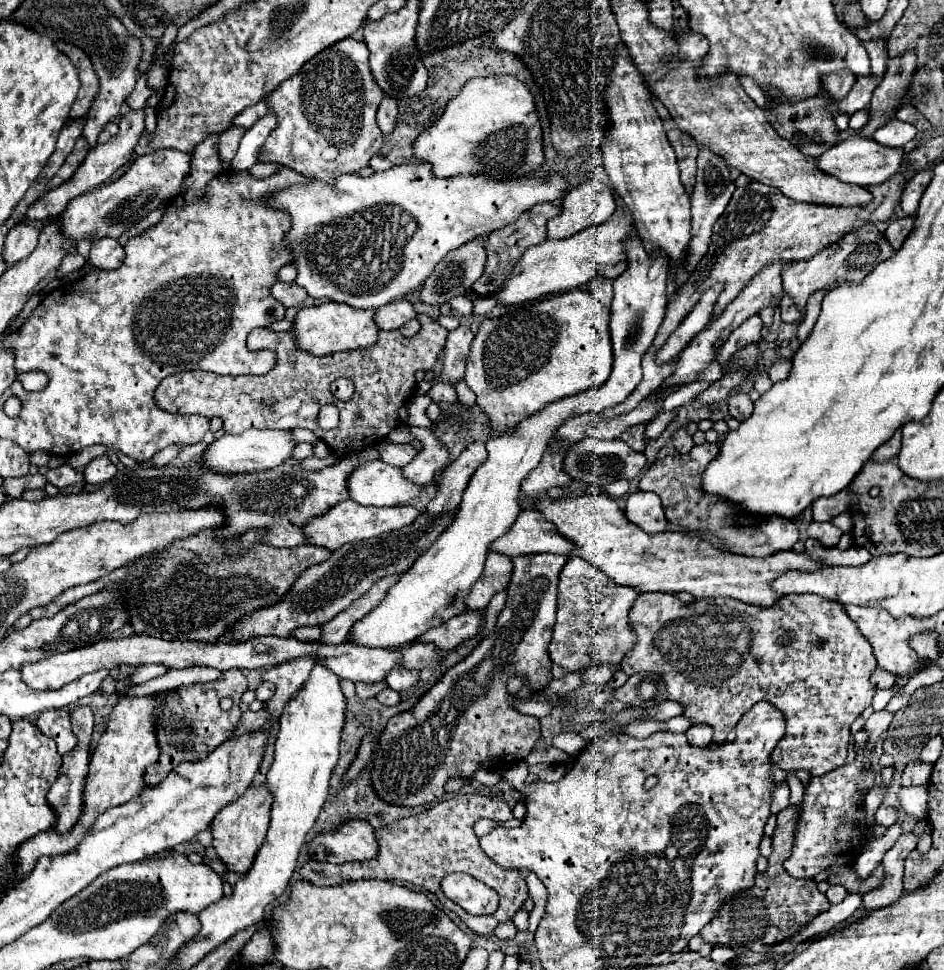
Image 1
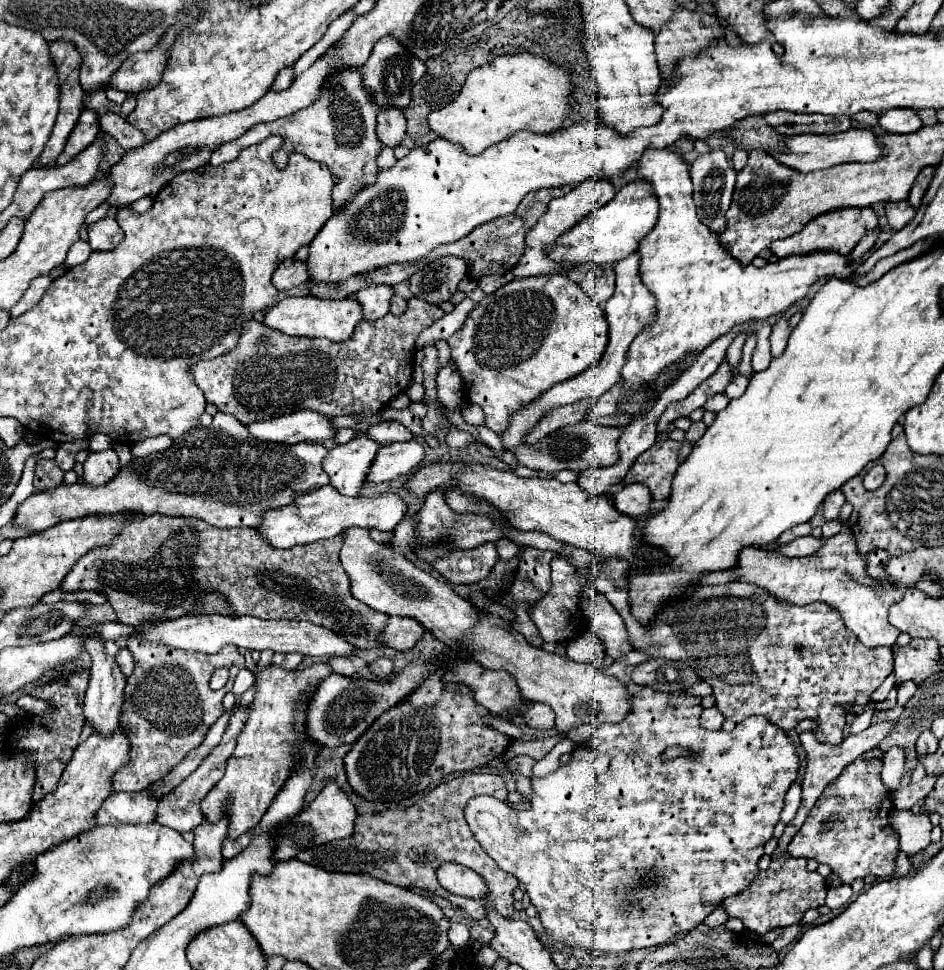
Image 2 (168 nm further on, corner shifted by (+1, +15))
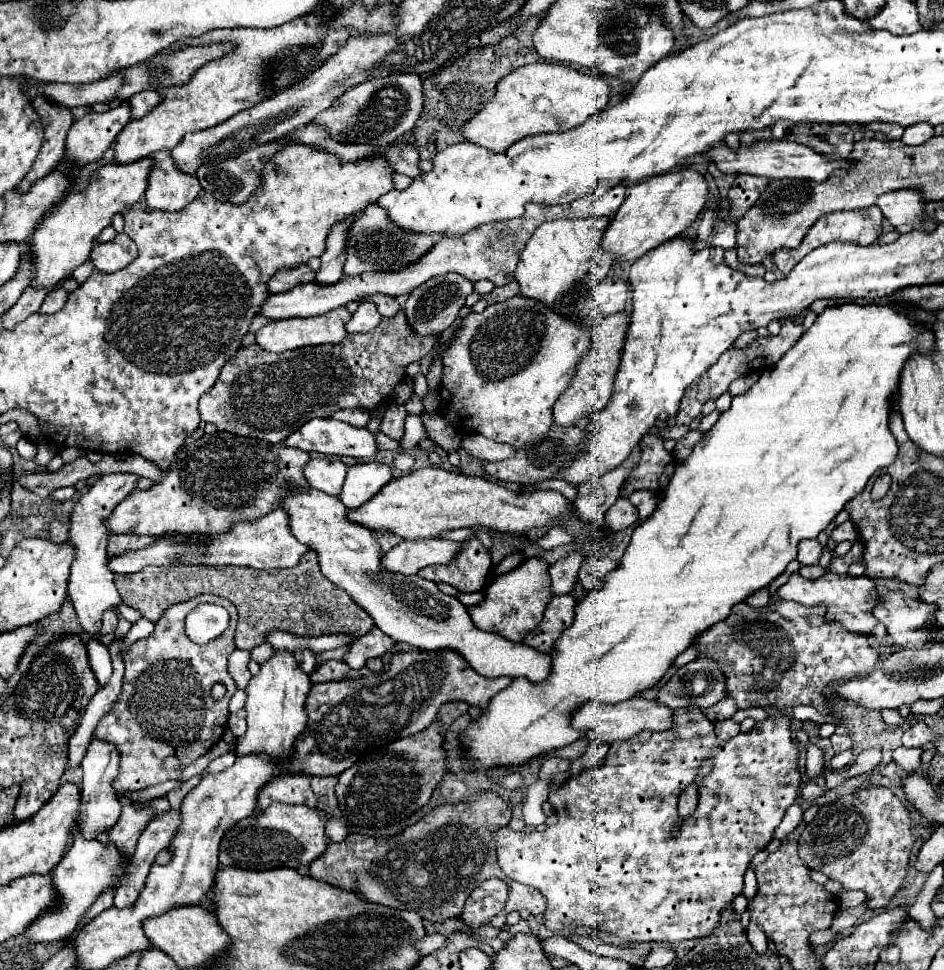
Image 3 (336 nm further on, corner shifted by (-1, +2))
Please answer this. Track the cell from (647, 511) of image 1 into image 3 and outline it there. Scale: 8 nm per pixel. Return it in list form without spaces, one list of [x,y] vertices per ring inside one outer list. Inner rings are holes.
[[[621,497],[615,501],[615,505],[611,505],[611,509],[605,515],[605,521],[607,521],[607,527],[611,527],[613,531],[623,531],[627,527],[633,527],[639,521],[637,507],[629,499]]]

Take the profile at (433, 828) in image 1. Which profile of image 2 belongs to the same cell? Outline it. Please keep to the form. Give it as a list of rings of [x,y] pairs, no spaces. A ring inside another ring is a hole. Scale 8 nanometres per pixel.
[[[467,772],[459,778],[447,780],[433,788],[429,794],[425,794],[419,802],[415,802],[409,808],[399,810],[385,810],[379,814],[367,814],[359,816],[355,824],[353,836],[337,842],[329,842],[311,850],[303,850],[297,854],[301,862],[307,862],[311,866],[333,870],[333,872],[353,872],[353,874],[371,874],[375,878],[381,878],[385,882],[393,882],[397,886],[417,886],[431,890],[455,906],[467,910],[467,914],[473,920],[485,918],[485,906],[477,900],[463,898],[449,894],[435,876],[435,870],[445,862],[461,862],[463,866],[469,866],[477,874],[481,874],[487,880],[489,886],[489,898],[493,900],[493,906],[497,912],[505,918],[511,918],[513,908],[513,890],[519,886],[519,880],[507,872],[503,872],[491,856],[479,846],[475,836],[471,834],[463,810],[465,804],[479,794],[489,794],[497,800],[507,800],[505,780],[495,774],[479,774],[479,772]]]

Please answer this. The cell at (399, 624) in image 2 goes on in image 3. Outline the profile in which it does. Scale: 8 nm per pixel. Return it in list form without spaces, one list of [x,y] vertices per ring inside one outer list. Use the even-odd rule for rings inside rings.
[[[373,627],[367,635],[359,637],[355,645],[349,647],[349,651],[343,657],[343,663],[349,665],[351,669],[361,669],[367,659],[371,657],[381,657],[385,651],[391,651],[393,641],[377,627]]]

